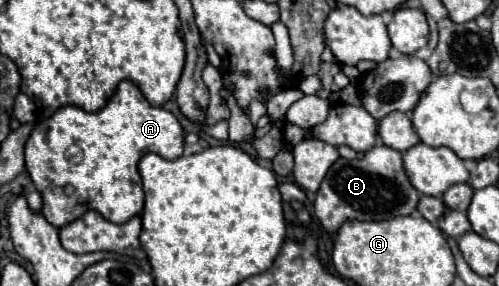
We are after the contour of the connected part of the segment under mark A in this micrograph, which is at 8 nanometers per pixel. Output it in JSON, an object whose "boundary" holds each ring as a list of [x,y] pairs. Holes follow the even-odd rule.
{"boundary":[[[122,81],[116,93],[106,103],[106,107],[102,107],[100,111],[88,113],[78,107],[60,107],[52,117],[36,123],[24,145],[26,171],[34,187],[42,195],[42,215],[46,215],[46,221],[58,229],[82,217],[86,211],[98,211],[104,219],[112,223],[126,223],[144,207],[144,191],[138,175],[138,161],[146,153],[156,153],[164,159],[176,159],[182,155],[182,149],[184,139],[178,119],[162,107],[148,105],[144,95],[132,81]],[[64,185],[72,185],[76,191],[72,195],[64,195]]]}

